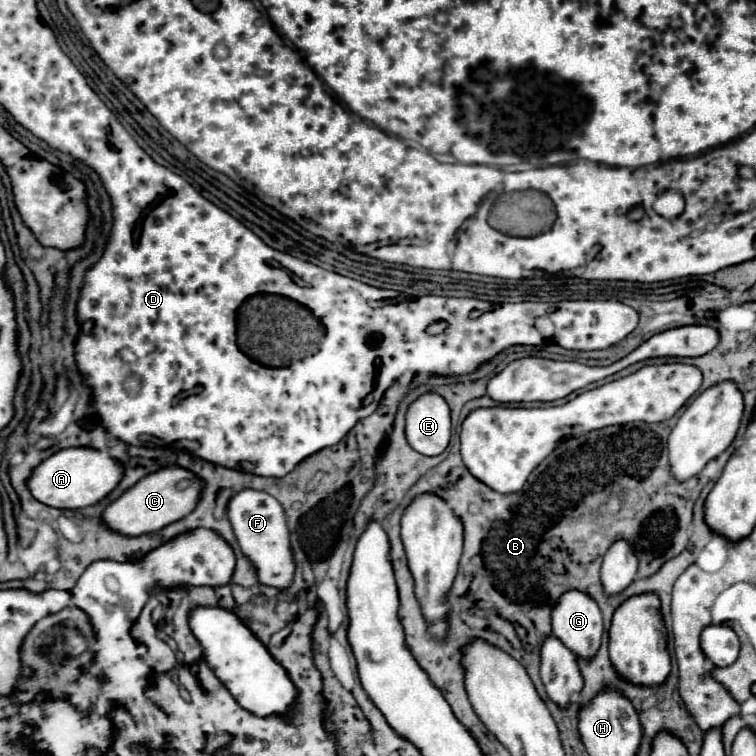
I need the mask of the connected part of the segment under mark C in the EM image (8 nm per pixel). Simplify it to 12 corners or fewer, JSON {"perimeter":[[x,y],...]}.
{"perimeter":[[166,466],[114,500],[102,520],[124,536],[194,510],[202,478]]}

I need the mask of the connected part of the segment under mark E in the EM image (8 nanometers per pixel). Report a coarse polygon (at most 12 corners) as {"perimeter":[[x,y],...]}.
{"perimeter":[[436,392],[406,412],[406,440],[426,456],[450,442],[450,410]]}

